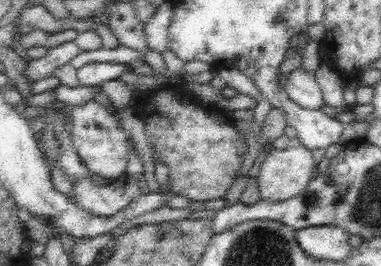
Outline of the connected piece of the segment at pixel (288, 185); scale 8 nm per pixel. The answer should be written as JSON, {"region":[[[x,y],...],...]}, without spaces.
{"region":[[[296,141],[281,151],[279,149],[271,150],[265,155],[259,176],[256,177],[261,199],[275,203],[301,193],[312,179],[314,163],[311,151]]]}

